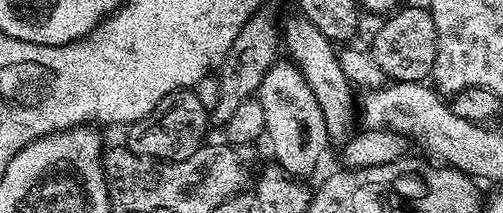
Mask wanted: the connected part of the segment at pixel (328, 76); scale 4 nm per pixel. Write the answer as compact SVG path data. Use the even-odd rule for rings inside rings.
M296 19L288 29L287 26L285 29L285 53L293 64L303 72L307 86L313 91L317 103L323 108L328 138L346 138L352 132L351 124L357 121L357 115L356 112L354 115L351 111L353 86L345 79L345 71L341 71L336 46L328 37L321 35L321 31L317 31L317 27L313 27L302 19Z

